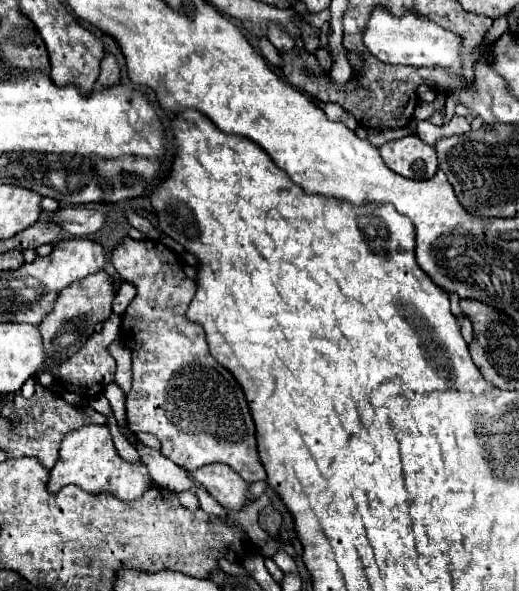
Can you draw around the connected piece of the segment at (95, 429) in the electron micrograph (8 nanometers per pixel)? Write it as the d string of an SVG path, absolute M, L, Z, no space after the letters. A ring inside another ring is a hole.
M88 424L64 438L60 444L60 460L50 470L48 488L52 492L68 484L76 484L88 492L110 492L120 500L136 500L150 490L152 478L144 462L128 462L118 454L108 424Z

